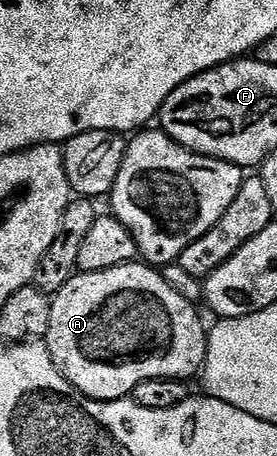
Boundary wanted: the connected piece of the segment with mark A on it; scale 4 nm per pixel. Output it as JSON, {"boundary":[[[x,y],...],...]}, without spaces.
{"boundary":[[[141,261],[124,263],[111,269],[102,271],[83,271],[71,277],[63,289],[59,289],[56,295],[52,296],[51,305],[51,325],[49,331],[43,336],[44,342],[49,348],[51,357],[55,361],[57,368],[67,377],[67,381],[79,393],[83,393],[89,399],[124,399],[132,396],[133,390],[143,381],[148,379],[180,379],[182,381],[192,380],[192,375],[202,370],[205,366],[205,354],[207,353],[207,323],[201,320],[201,315],[197,312],[198,308],[191,301],[181,296],[171,287],[158,268],[152,265],[146,265]]]}

